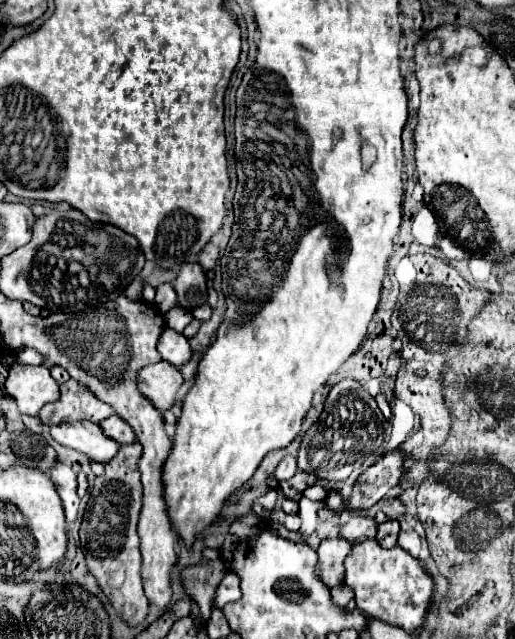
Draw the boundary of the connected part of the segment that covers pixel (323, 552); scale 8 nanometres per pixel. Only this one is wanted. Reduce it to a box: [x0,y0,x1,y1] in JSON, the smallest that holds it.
[316,539,352,587]

